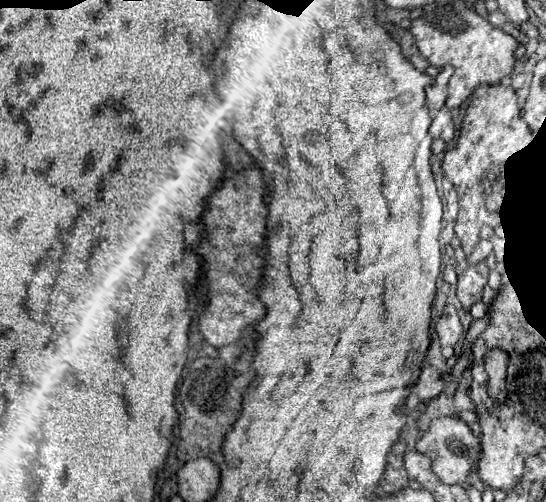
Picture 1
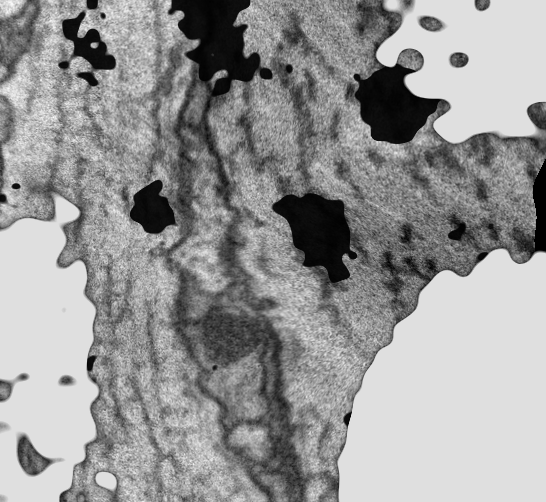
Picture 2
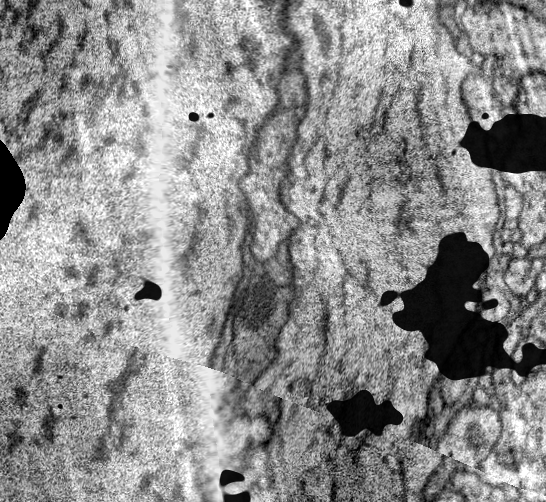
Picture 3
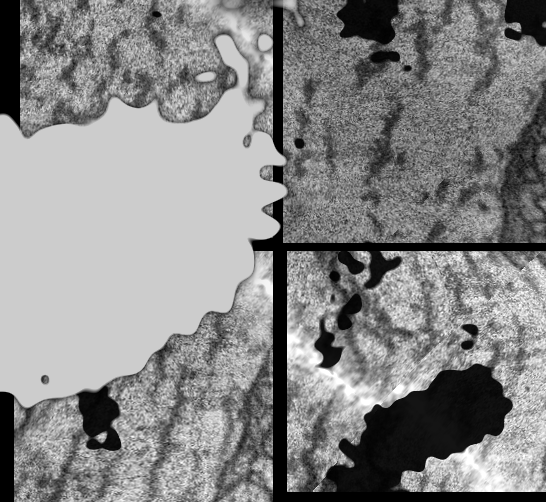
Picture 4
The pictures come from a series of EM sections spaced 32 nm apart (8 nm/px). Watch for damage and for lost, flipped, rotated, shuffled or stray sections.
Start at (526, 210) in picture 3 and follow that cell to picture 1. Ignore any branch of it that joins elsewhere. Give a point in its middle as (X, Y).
(487, 160)

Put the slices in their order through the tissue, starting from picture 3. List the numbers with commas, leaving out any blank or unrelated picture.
3, 2, 4, 1

